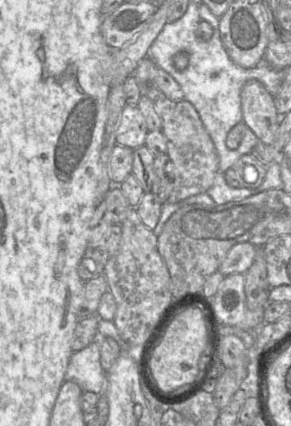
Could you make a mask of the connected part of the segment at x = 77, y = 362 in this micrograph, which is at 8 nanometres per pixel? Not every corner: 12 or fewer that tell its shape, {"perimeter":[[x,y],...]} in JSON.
{"perimeter":[[99,336],[73,352],[65,380],[83,391],[106,390]]}

